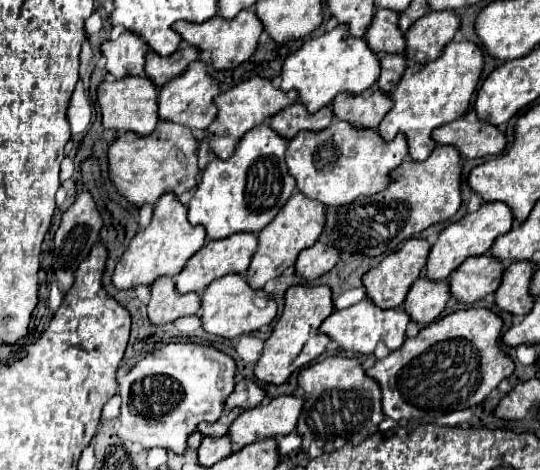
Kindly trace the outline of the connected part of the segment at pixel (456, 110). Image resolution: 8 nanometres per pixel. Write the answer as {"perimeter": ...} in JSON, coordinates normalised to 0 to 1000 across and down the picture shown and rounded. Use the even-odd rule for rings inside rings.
{"perimeter":[[[831,89],[817,111],[817,119],[787,140],[757,132],[735,187],[724,196],[728,226],[706,255],[698,281],[709,285],[713,298],[731,294],[735,281],[750,285],[761,340],[783,345],[806,315],[798,281],[861,243],[872,204],[883,191],[891,153],[894,153],[894,111],[876,89]]]}

